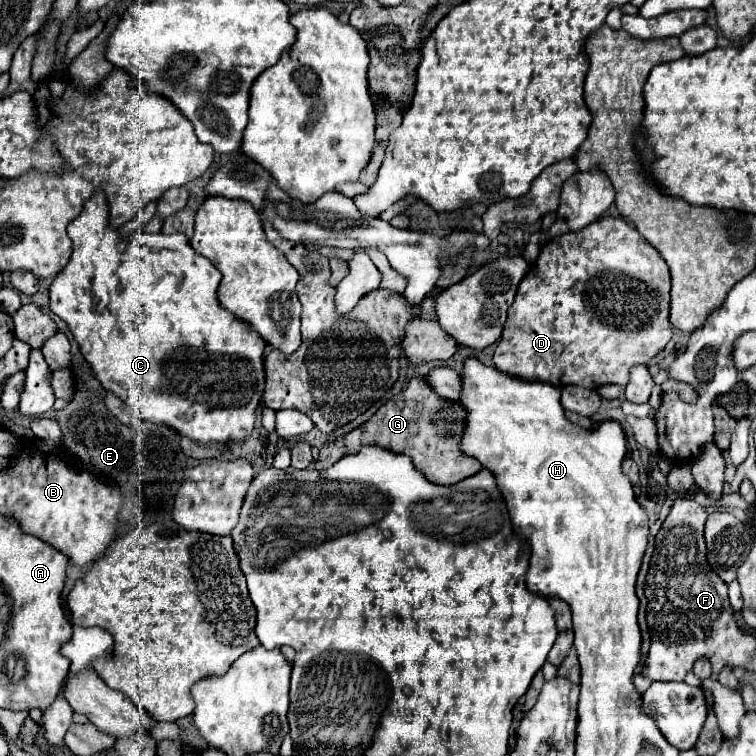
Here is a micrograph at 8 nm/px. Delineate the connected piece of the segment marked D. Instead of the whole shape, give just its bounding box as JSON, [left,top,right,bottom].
[494,216,672,390]

